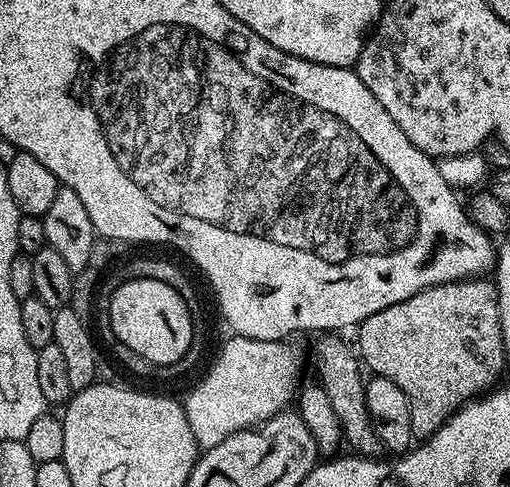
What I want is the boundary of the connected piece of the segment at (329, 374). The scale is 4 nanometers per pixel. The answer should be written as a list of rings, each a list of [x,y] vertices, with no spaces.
[[[324,333],[319,336],[320,339],[316,343],[316,348],[312,351],[312,363],[316,366],[315,378],[318,380],[318,384],[325,391],[326,396],[330,399],[331,408],[334,409],[338,421],[341,423],[341,433],[345,442],[349,445],[355,445],[353,447],[359,454],[365,458],[375,458],[379,456],[384,449],[383,443],[377,436],[376,427],[370,421],[369,409],[366,407],[366,395],[365,395],[365,378],[362,377],[362,365],[355,353],[355,350],[348,348],[348,343],[336,333]]]

